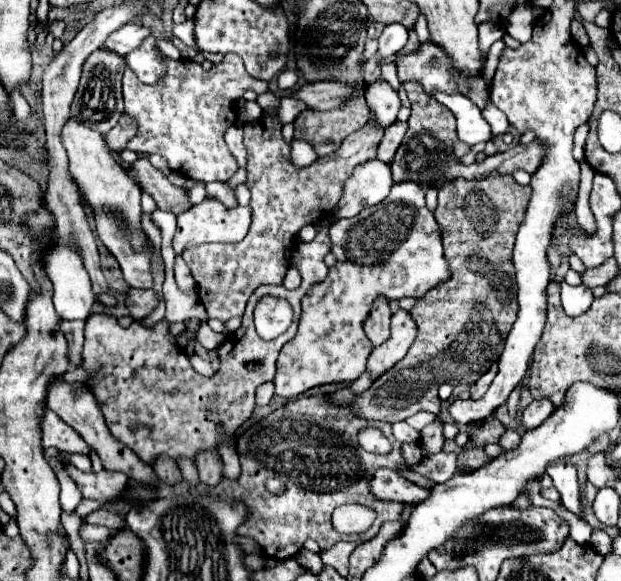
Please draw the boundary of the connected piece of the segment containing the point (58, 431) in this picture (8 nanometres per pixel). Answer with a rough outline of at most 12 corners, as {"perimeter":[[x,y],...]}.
{"perimeter":[[48,407],[42,429],[44,449],[90,453],[82,437]]}

